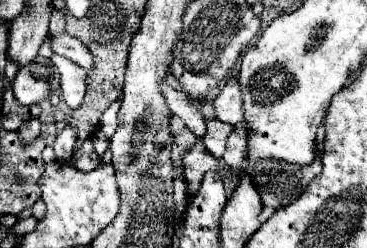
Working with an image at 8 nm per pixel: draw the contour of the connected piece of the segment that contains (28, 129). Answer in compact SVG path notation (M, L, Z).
M30 118L16 132L20 134L20 142L26 146L26 144L32 143L40 135L41 128L42 123L38 118Z

